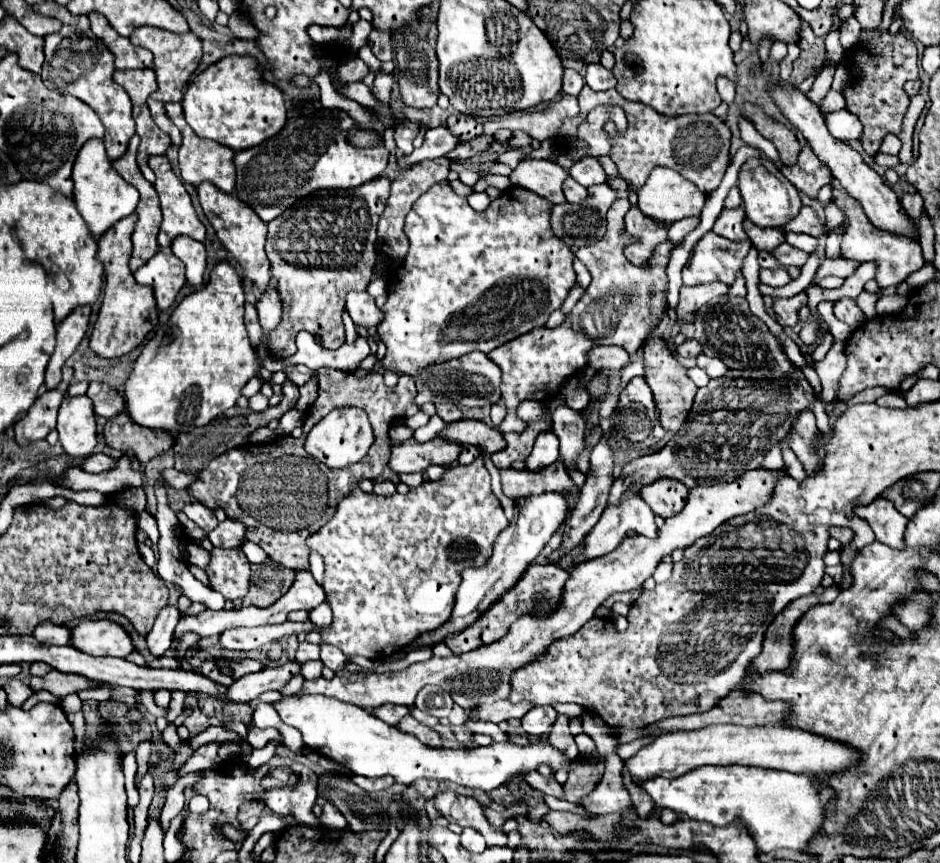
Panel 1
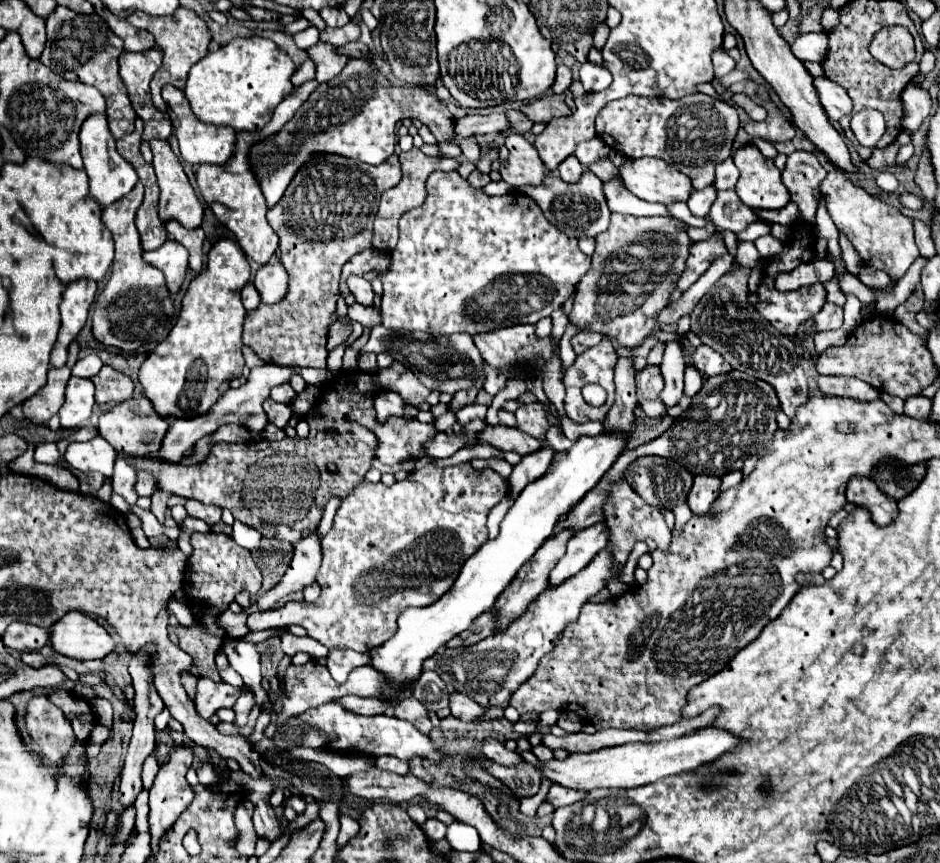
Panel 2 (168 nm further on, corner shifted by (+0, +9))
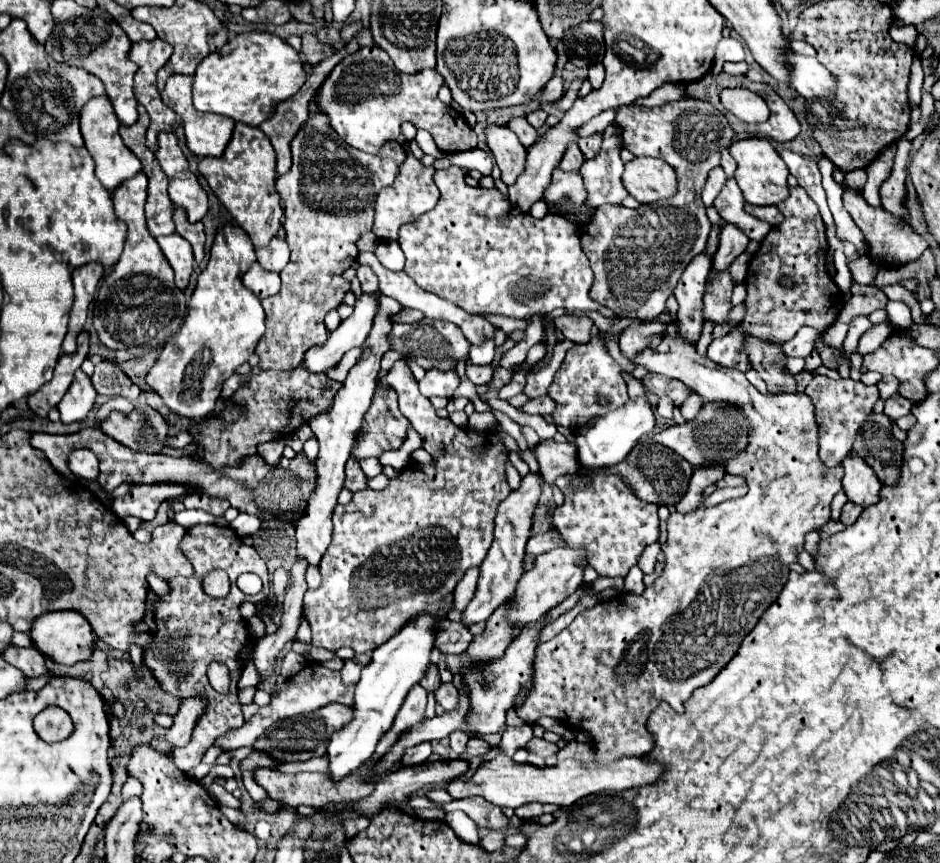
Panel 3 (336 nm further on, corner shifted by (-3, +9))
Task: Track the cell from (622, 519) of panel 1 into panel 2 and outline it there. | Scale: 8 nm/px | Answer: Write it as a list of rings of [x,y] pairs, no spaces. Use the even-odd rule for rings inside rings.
[[[595,523],[573,535],[567,543],[565,555],[559,559],[559,563],[553,567],[549,575],[549,585],[557,587],[565,579],[579,573],[605,545],[607,545],[607,533],[603,523]]]

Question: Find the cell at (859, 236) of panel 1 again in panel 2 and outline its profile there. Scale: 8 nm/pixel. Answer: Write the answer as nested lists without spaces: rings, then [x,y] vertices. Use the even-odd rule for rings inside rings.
[[[831,169],[827,173],[825,181],[821,183],[821,193],[827,199],[827,211],[833,223],[855,245],[861,255],[861,261],[865,265],[873,265],[881,271],[887,271],[895,279],[901,279],[911,267],[911,263],[919,257],[919,249],[913,239],[913,219],[905,217],[899,209],[875,199],[865,189],[853,185],[839,169]]]

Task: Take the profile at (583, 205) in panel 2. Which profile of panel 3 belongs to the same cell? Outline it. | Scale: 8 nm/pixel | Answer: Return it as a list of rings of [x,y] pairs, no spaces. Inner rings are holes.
[[[556,169],[552,173],[552,181],[543,194],[543,200],[548,206],[559,207],[562,211],[587,212],[587,215],[579,217],[579,226],[585,225],[589,221],[589,216],[592,217],[596,211],[584,205],[586,197],[584,179],[580,179],[580,173],[566,173],[562,169]]]

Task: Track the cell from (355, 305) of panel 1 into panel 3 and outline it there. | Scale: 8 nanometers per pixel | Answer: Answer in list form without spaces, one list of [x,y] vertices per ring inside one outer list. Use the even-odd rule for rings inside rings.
[[[360,265],[360,267],[356,269],[356,277],[358,277],[358,281],[360,281],[362,293],[376,293],[378,281],[376,281],[376,275],[372,273],[372,269],[368,269],[366,265]]]

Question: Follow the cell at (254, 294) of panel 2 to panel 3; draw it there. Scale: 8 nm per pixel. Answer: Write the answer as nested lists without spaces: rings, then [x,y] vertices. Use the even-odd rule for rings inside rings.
[[[254,263],[248,273],[242,277],[244,285],[258,297],[258,299],[266,299],[278,293],[280,289],[280,275],[278,273],[270,273],[264,271],[258,263]]]

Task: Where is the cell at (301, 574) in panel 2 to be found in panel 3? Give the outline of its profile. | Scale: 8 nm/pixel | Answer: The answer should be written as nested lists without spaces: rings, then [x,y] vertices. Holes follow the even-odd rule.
[[[380,297],[380,311],[374,317],[374,327],[370,331],[370,337],[366,341],[366,345],[362,349],[370,349],[370,357],[368,359],[360,359],[348,373],[348,377],[344,379],[342,387],[338,389],[338,393],[332,399],[332,405],[328,407],[328,411],[314,415],[308,425],[312,427],[318,443],[320,443],[320,453],[318,453],[318,461],[316,461],[316,471],[318,471],[318,483],[316,489],[308,501],[308,507],[304,511],[304,515],[296,521],[296,557],[306,561],[308,565],[320,565],[320,559],[324,557],[330,539],[332,539],[332,511],[336,507],[336,497],[344,487],[344,465],[350,457],[352,445],[356,443],[356,433],[364,421],[364,413],[370,407],[372,395],[376,391],[376,377],[380,371],[380,359],[382,355],[388,351],[388,333],[392,323],[388,321],[388,315],[398,313],[402,307],[398,301],[394,301],[392,297]]]

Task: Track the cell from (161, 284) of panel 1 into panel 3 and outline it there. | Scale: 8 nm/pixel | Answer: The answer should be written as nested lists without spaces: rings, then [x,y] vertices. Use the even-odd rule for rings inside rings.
[[[172,233],[168,237],[158,237],[156,241],[158,241],[166,261],[174,269],[176,287],[186,289],[192,275],[192,269],[194,269],[192,246],[188,241],[184,241],[184,237],[180,237],[178,233]]]

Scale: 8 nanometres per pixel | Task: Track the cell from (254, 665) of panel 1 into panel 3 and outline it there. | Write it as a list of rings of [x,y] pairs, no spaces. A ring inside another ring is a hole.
[[[254,665],[250,667],[244,667],[242,669],[242,675],[240,675],[240,681],[238,681],[238,689],[246,689],[246,687],[254,687],[258,685],[258,671]]]

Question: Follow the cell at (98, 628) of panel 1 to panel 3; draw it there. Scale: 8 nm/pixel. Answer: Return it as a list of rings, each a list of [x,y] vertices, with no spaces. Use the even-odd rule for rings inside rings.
[[[76,611],[44,613],[44,617],[40,615],[30,629],[30,637],[44,655],[48,655],[52,661],[60,665],[74,665],[80,661],[88,661],[92,657],[92,647],[96,639],[92,627],[88,625],[88,619],[80,617],[80,613]]]

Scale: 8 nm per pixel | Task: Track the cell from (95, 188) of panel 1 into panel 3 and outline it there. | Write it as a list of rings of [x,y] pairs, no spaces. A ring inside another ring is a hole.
[[[106,95],[102,97],[94,97],[90,99],[82,111],[80,111],[80,129],[82,129],[82,137],[84,137],[84,145],[90,151],[94,163],[96,163],[96,177],[98,181],[108,189],[114,191],[120,187],[120,183],[132,179],[136,173],[140,173],[142,165],[138,161],[138,157],[122,143],[122,137],[118,135],[120,129],[120,121],[108,101]]]

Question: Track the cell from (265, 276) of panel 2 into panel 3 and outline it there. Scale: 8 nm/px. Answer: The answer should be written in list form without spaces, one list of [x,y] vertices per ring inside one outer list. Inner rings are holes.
[[[280,237],[272,239],[272,243],[268,247],[256,249],[256,259],[264,269],[280,273],[284,269],[284,265],[288,265],[288,261],[290,261],[290,251],[288,251],[286,241]]]

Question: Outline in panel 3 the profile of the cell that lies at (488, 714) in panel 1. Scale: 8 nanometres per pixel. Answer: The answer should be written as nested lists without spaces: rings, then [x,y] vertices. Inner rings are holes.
[[[442,683],[438,691],[434,691],[436,695],[436,701],[446,709],[446,711],[452,711],[456,709],[458,705],[458,689],[452,685],[452,683]]]

